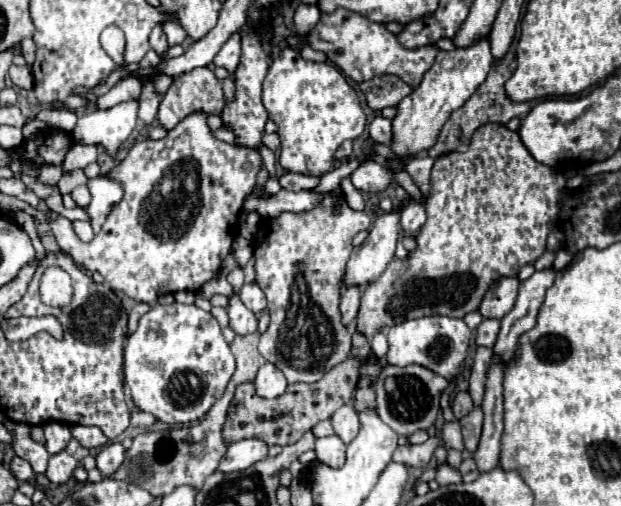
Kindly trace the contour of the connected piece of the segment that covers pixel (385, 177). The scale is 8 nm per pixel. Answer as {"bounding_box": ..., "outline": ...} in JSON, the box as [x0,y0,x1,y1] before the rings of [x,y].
{"bounding_box":[350,161,392,193],"outline":[[[368,161],[368,163],[360,165],[350,175],[350,181],[360,191],[366,191],[366,193],[382,193],[382,191],[386,191],[390,187],[392,175],[390,175],[390,171],[386,167],[374,163],[374,161]]]}

